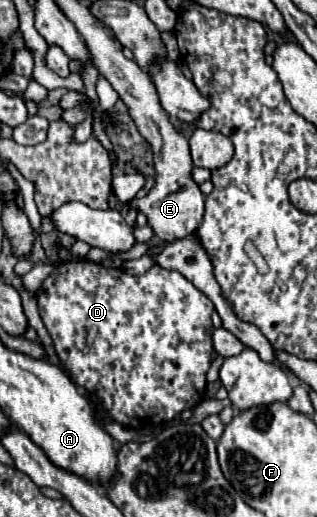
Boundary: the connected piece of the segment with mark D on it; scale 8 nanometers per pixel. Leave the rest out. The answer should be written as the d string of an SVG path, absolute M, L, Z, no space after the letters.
M73 259L73 261L61 263L43 281L43 285L39 287L39 291L35 293L35 297L37 297L37 303L39 303L41 319L43 319L45 327L47 327L47 331L49 331L49 335L53 337L55 351L57 351L59 359L63 361L65 369L69 371L73 383L77 387L83 387L83 389L95 393L113 421L121 423L123 427L131 427L131 429L151 429L151 427L157 427L161 423L165 423L165 421L177 419L185 409L191 409L191 407L195 407L195 405L199 405L203 401L205 387L207 387L205 375L207 375L207 369L211 365L211 353L213 353L213 343L211 343L211 333L213 333L211 313L215 311L215 307L213 307L211 299L205 293L201 293L191 281L187 281L181 273L167 271L167 269L159 267L159 265L153 265L147 273L135 277L135 275L125 273L123 269L105 267L101 263L93 263L93 261L87 261L87 259Z

